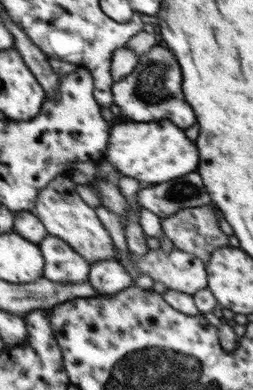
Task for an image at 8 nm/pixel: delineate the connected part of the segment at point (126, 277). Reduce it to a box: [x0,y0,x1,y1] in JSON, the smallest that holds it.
[87,259,134,296]

